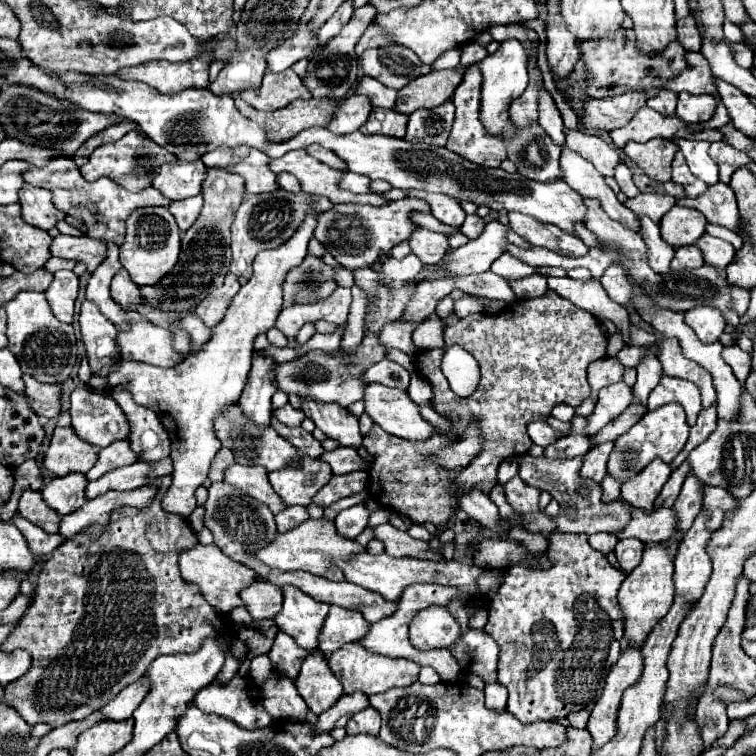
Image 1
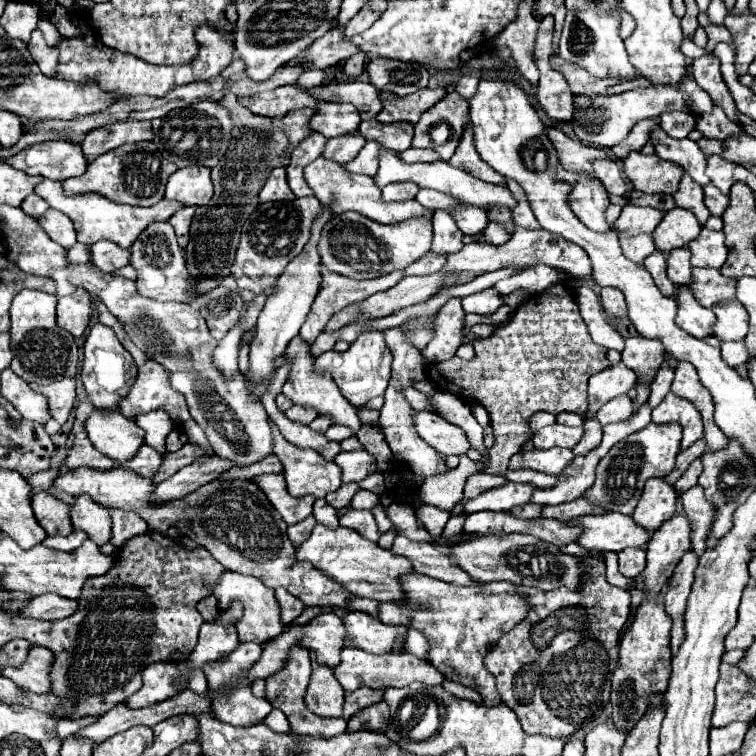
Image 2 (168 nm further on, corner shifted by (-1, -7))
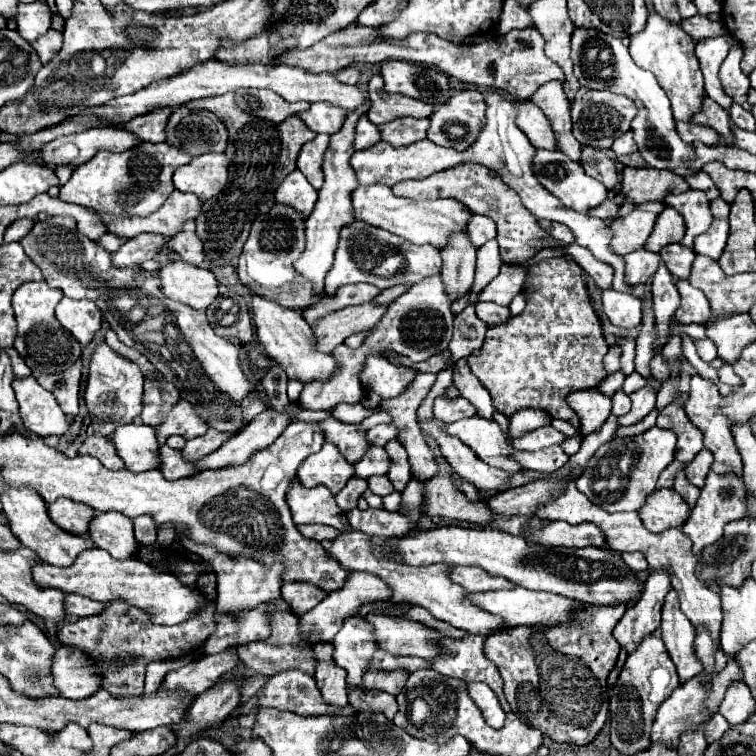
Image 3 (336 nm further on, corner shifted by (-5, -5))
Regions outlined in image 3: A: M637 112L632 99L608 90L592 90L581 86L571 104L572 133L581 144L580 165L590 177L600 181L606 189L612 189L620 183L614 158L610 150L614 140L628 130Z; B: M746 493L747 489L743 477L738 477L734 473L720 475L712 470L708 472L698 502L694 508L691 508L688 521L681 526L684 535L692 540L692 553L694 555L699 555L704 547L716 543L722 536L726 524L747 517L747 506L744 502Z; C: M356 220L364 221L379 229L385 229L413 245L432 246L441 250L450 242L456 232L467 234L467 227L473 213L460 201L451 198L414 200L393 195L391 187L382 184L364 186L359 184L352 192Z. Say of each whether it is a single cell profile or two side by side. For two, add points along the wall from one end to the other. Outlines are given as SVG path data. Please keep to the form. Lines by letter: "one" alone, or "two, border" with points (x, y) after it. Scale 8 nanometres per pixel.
A: two, border (581, 146), (593, 146), (609, 151)
B: one
C: one

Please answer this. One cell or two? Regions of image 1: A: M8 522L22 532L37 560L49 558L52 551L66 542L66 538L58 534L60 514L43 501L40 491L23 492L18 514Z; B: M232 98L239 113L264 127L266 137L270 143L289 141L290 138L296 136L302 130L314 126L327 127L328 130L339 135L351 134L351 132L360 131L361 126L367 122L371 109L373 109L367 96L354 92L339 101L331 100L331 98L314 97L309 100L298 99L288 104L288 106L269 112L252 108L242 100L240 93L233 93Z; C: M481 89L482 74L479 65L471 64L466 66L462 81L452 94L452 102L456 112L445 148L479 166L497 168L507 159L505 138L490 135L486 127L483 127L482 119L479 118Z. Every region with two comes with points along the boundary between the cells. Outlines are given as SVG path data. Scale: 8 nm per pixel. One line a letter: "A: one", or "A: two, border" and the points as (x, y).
A: two, border (18, 513), (49, 533), (57, 533)
B: two, border (338, 101), (337, 109), (326, 126)
C: one

